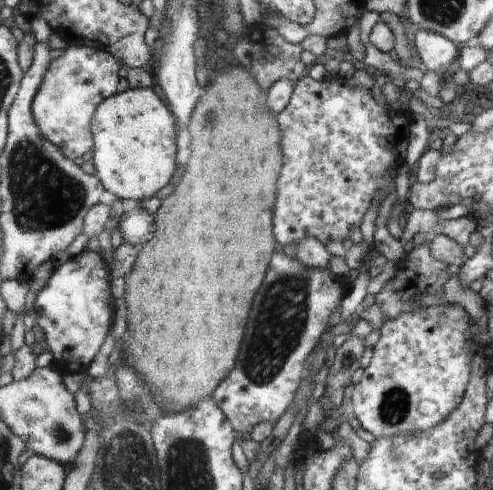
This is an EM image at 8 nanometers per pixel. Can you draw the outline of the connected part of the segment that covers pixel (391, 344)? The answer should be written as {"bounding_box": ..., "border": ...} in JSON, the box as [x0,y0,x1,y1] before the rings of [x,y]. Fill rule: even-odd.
{"bounding_box":[349,301,472,439],"border":[[[441,301],[438,302],[438,304],[428,307],[426,309],[420,308],[420,310],[414,310],[414,312],[406,312],[405,314],[402,314],[400,316],[396,316],[396,318],[388,318],[384,321],[384,324],[380,328],[380,338],[378,342],[373,346],[373,354],[370,363],[368,366],[361,370],[358,376],[356,377],[356,380],[354,382],[354,391],[352,392],[352,404],[349,406],[349,409],[352,411],[352,413],[356,416],[358,419],[358,422],[360,422],[362,428],[364,430],[367,430],[370,432],[370,434],[373,434],[374,437],[377,439],[379,438],[384,438],[385,436],[402,436],[402,434],[412,434],[412,432],[422,432],[426,431],[427,429],[437,427],[439,423],[445,422],[446,419],[462,404],[464,400],[464,395],[465,392],[468,388],[469,385],[469,380],[472,376],[472,357],[471,357],[471,351],[472,351],[472,346],[471,348],[468,349],[468,340],[470,340],[470,334],[472,334],[472,330],[470,330],[470,322],[468,322],[468,316],[466,316],[466,312],[462,310],[462,306],[459,304],[443,304]]]}

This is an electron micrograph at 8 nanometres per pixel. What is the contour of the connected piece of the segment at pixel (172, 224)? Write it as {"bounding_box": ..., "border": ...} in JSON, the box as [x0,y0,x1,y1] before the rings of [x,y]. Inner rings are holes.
{"bounding_box":[126,66,284,414],"border":[[[244,66],[231,67],[205,89],[204,98],[200,100],[190,126],[194,134],[194,156],[190,170],[186,172],[184,182],[178,186],[178,192],[174,192],[164,202],[160,210],[160,232],[156,232],[146,248],[141,247],[144,256],[139,253],[136,268],[126,278],[128,302],[132,310],[126,358],[130,364],[134,364],[134,368],[138,368],[138,372],[142,372],[142,376],[146,376],[146,380],[150,380],[150,386],[158,388],[158,392],[166,400],[164,408],[174,414],[198,408],[208,396],[215,394],[220,382],[226,380],[237,367],[238,356],[246,338],[250,304],[264,280],[270,256],[276,246],[272,234],[272,206],[278,170],[284,164],[280,154],[282,150],[278,148],[282,134],[278,128],[277,115],[268,110],[268,92],[258,84],[250,70],[246,70]],[[192,216],[194,220],[202,222],[202,228],[204,222],[208,222],[208,232],[196,234],[198,242],[202,242],[202,238],[204,242],[200,248],[178,248],[176,238],[182,238],[178,234],[182,234],[182,226]]]}

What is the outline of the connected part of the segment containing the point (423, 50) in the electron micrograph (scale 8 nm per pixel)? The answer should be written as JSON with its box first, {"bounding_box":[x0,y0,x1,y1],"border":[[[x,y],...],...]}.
{"bounding_box":[414,29,459,70],"border":[[[419,29],[414,46],[428,70],[445,70],[459,56],[459,47],[438,32]]]}

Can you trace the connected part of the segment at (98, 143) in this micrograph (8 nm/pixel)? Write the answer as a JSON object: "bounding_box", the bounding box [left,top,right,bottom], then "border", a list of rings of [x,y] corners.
{"bounding_box":[90,87,180,201],"border":[[[153,87],[130,88],[105,100],[98,107],[97,115],[94,118],[95,150],[90,158],[95,161],[98,175],[107,190],[124,200],[132,198],[143,201],[156,197],[162,188],[166,188],[174,180],[174,176],[180,168],[180,164],[178,164],[179,129],[178,119],[173,109],[156,94]]]}

